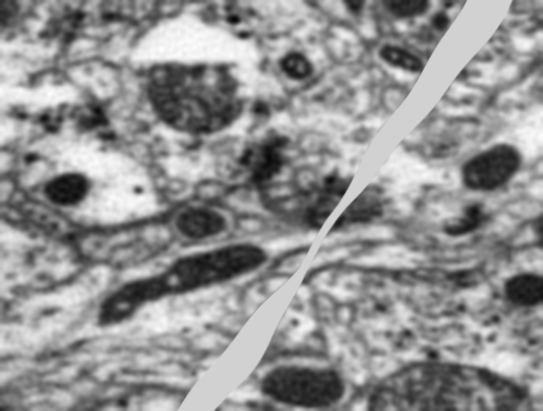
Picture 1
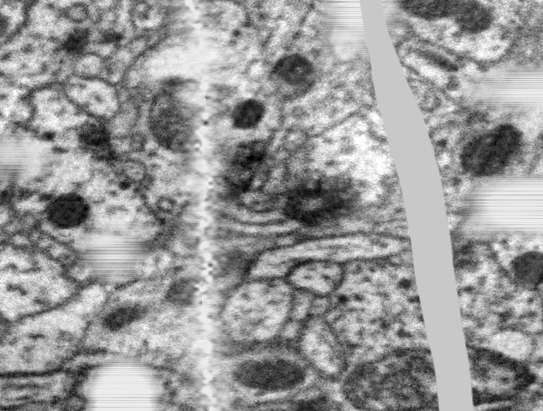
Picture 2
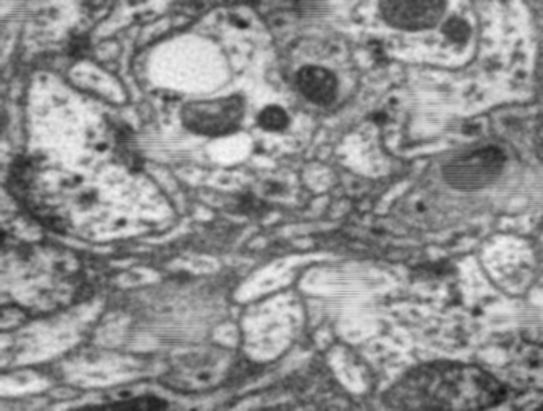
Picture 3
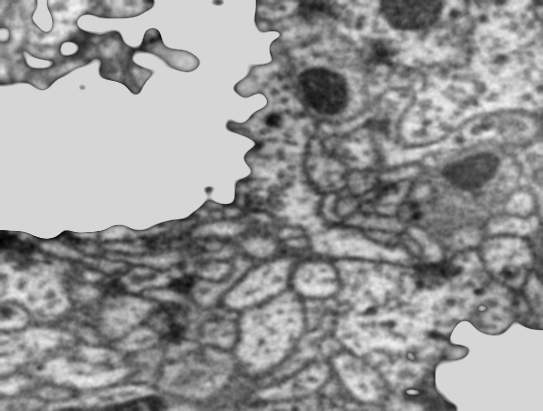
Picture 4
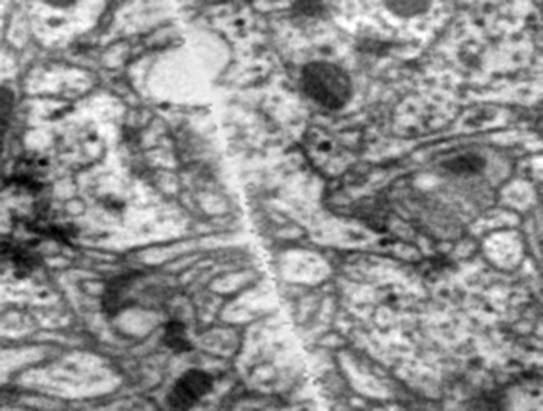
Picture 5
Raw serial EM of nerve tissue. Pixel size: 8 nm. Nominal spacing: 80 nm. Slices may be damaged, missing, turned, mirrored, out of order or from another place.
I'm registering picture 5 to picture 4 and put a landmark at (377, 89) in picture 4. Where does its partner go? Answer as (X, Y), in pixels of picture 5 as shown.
(373, 80)

